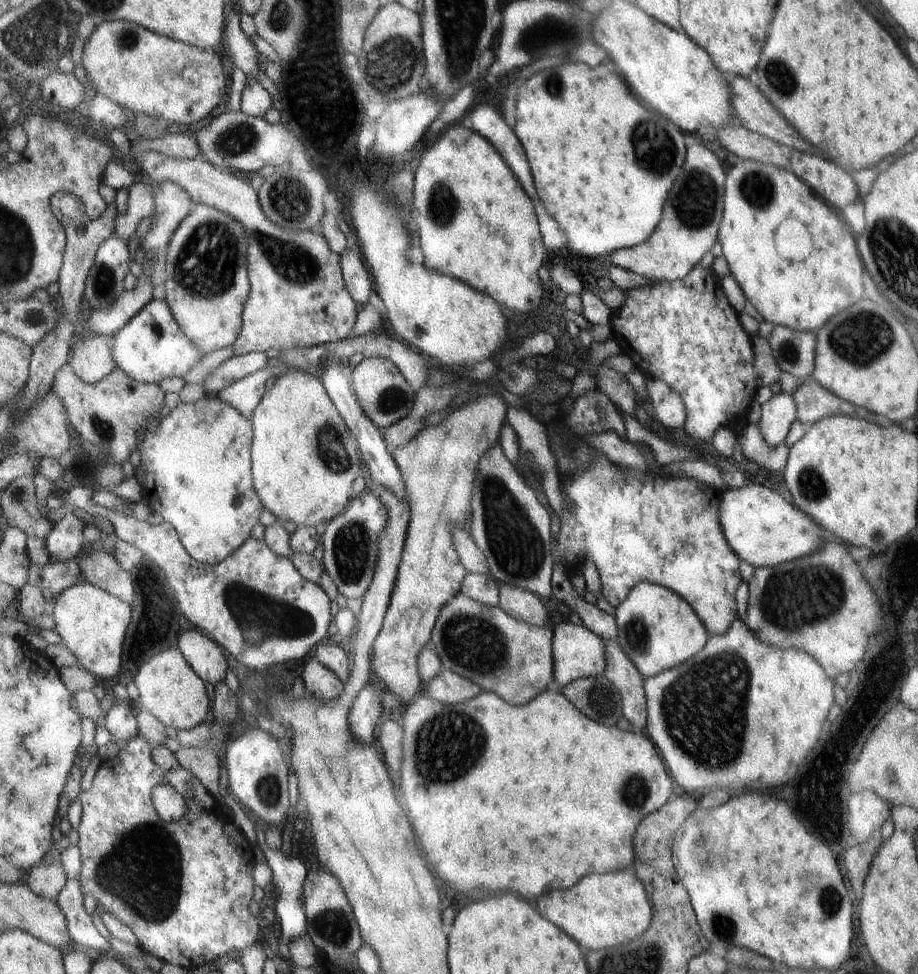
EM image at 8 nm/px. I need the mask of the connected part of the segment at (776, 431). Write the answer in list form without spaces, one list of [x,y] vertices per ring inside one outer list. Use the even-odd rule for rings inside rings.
[[[781,391],[761,405],[761,416],[758,430],[766,446],[772,450],[780,446],[786,437],[794,421],[798,418],[798,408],[792,395]]]

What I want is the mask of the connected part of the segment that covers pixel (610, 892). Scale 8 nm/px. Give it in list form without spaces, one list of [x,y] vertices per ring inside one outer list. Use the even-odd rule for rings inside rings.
[[[634,868],[591,874],[572,890],[546,892],[538,900],[538,908],[548,920],[556,920],[556,924],[568,928],[576,940],[592,950],[616,948],[629,940],[636,940],[648,932],[654,920],[650,895]]]

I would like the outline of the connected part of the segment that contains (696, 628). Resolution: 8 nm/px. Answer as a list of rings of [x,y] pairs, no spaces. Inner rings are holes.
[[[644,581],[618,608],[619,643],[631,656],[646,679],[686,664],[707,646],[710,633],[700,620],[699,612],[679,592],[661,584]]]

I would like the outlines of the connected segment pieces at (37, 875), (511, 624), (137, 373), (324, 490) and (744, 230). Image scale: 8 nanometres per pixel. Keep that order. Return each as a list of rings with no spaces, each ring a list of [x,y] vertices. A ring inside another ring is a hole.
[[[40,863],[31,869],[27,884],[36,894],[57,900],[68,882],[68,873],[61,864]]]
[[[460,593],[440,614],[433,632],[433,647],[438,651],[444,666],[479,684],[484,691],[492,691],[510,704],[522,706],[536,700],[542,692],[555,687],[556,661],[554,660],[553,626],[528,624],[517,619],[502,606],[494,608]]]
[[[154,299],[126,328],[115,334],[112,354],[120,370],[142,384],[160,384],[174,376],[185,378],[206,354],[192,342],[184,326],[180,324],[168,299]]]
[[[303,369],[283,372],[274,386],[264,396],[262,404],[254,415],[255,443],[253,446],[254,476],[266,510],[272,510],[280,520],[294,522],[300,526],[323,528],[324,522],[338,518],[353,503],[354,482],[358,472],[362,473],[362,456],[358,439],[346,424],[346,418],[328,392],[322,377]]]
[[[744,159],[741,164],[736,164],[728,172],[728,196],[724,197],[724,218],[723,223],[720,224],[720,246],[722,246],[722,254],[728,263],[730,275],[736,280],[738,286],[740,286],[740,290],[744,292],[750,310],[762,321],[767,320],[774,325],[804,332],[815,332],[820,326],[824,326],[828,322],[828,318],[832,318],[836,312],[848,308],[850,304],[854,304],[860,298],[864,298],[864,286],[862,286],[864,266],[862,266],[862,260],[858,256],[854,238],[850,236],[850,232],[844,230],[844,226],[838,220],[838,216],[820,198],[816,198],[812,192],[813,190],[807,184],[804,184],[804,181],[800,180],[792,171],[778,168],[771,164]]]

